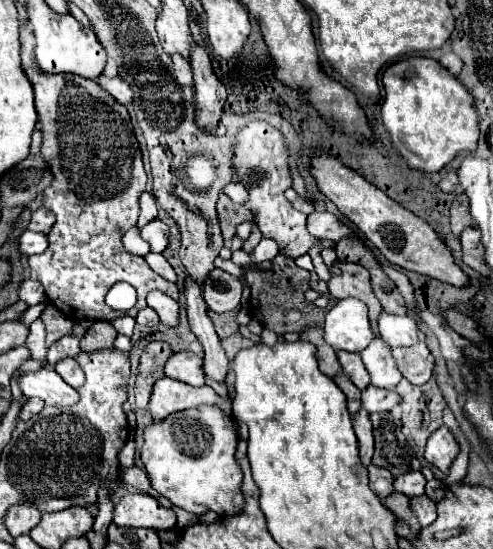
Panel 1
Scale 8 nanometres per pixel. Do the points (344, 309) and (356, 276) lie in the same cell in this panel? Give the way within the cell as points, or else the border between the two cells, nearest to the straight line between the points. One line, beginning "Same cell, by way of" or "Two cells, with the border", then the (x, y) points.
Two cells, with the border (334, 301), (343, 300), (344, 298), (357, 298), (359, 301), (364, 302), (369, 310), (369, 321), (375, 337)

